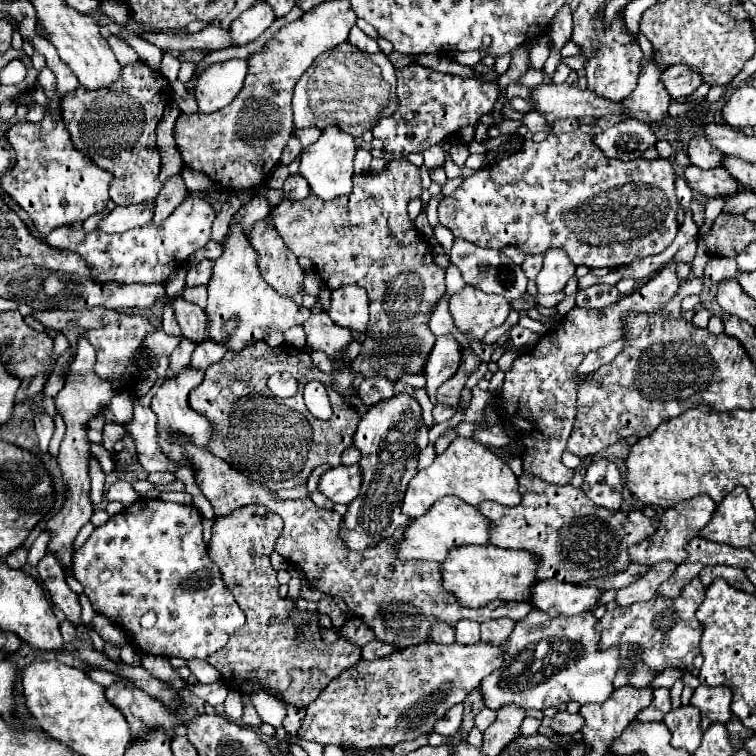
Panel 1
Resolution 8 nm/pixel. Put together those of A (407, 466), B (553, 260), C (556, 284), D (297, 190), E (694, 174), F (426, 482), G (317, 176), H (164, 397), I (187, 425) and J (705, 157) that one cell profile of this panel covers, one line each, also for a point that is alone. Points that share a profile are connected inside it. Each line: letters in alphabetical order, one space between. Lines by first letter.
A
B C
D
E
F
G
H I
J

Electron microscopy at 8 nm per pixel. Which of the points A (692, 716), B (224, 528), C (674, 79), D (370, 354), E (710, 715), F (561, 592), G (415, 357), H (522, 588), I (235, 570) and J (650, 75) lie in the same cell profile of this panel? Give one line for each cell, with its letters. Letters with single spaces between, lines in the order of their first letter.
A
B I
C
D G
E
F
H
J

